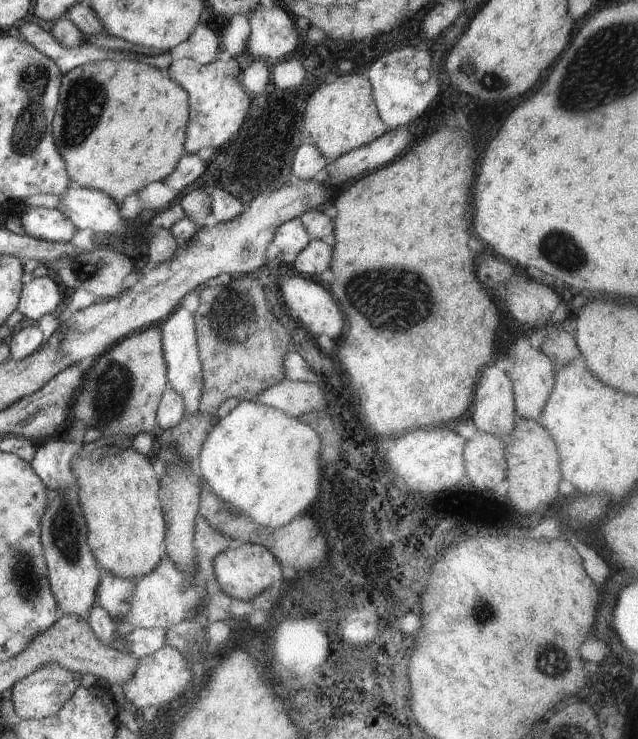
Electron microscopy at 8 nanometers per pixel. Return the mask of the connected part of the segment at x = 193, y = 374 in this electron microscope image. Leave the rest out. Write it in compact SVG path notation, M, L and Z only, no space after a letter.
M180 308L180 312L176 311L160 325L164 360L167 366L167 384L184 398L185 414L200 414L200 398L202 398L204 380L203 364L197 347L196 316L188 312L186 308Z

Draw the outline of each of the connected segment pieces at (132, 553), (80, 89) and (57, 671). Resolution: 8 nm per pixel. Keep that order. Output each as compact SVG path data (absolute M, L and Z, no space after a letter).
M132 447L120 449L116 454L102 455L99 460L92 460L90 456L82 454L75 458L70 466L77 480L77 495L82 516L87 522L87 542L100 569L104 569L118 578L137 580L150 574L160 564L166 553L166 522L162 517L162 506L158 490L160 490L160 468L150 462L146 455L139 453Z
M138 59L88 62L63 73L60 100L54 116L54 144L67 164L68 176L75 186L93 188L108 194L119 205L134 192L170 176L184 152L184 132L189 119L186 90L162 74L155 66Z
M46 664L12 686L11 700L14 711L21 719L42 720L54 716L54 713L58 712L67 700L70 700L78 685L79 682L74 680L72 672L60 668L58 664Z

